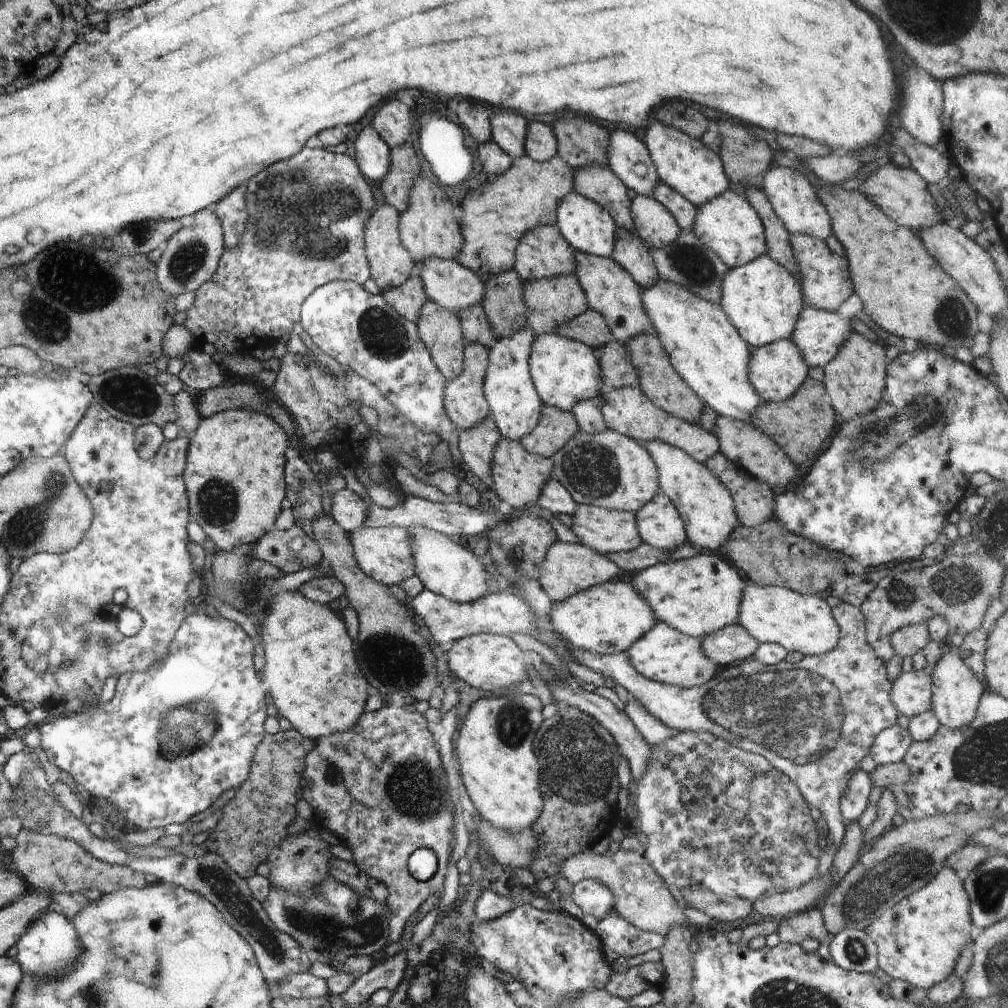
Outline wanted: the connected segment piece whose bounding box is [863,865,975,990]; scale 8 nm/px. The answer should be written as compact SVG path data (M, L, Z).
M945 865L924 888L900 900L863 931L877 946L878 967L894 979L928 990L954 973L960 952L974 939L971 922L963 881Z

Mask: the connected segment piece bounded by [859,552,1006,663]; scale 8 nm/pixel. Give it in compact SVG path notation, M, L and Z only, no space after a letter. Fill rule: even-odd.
M977 552L962 554L962 556L948 554L946 558L937 564L920 569L896 572L894 576L884 576L859 606L865 618L868 644L871 644L876 656L880 656L886 663L895 653L890 642L890 636L894 632L898 632L904 626L912 626L913 624L925 625L932 617L942 616L948 622L949 628L946 641L952 646L959 647L964 642L967 634L970 634L976 628L981 628L982 619L988 606L990 606L992 600L999 598L1004 572L1006 570L1000 558L990 556L990 554L982 555Z

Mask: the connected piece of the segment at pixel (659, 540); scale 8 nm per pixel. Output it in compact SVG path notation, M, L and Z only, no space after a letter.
M661 492L656 493L635 515L642 543L670 552L688 543L685 521L672 501Z

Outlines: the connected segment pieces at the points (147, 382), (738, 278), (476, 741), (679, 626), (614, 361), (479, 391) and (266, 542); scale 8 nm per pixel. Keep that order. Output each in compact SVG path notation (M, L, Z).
M127 366L92 375L88 388L95 394L95 403L98 403L110 416L130 423L136 428L148 423L164 427L168 422L178 421L174 397L156 382L154 376L144 373L139 366Z
M765 253L744 266L728 270L722 282L720 305L749 348L760 348L776 340L792 339L805 303L797 278Z
M522 691L503 693L497 698L480 699L472 705L466 720L459 727L460 736L454 753L461 766L464 786L469 791L470 800L483 820L496 828L520 832L536 822L542 812L542 793L539 789L540 770L534 756L533 742L538 727L544 722L542 716L543 698Z
M700 551L691 558L660 562L640 570L630 584L652 608L657 621L672 626L684 636L703 638L738 622L744 578L719 553Z
M656 334L634 336L626 345L610 337L600 349L598 361L600 376L604 378L608 390L620 387L640 388L652 404L668 414L686 420L690 424L699 422L706 406L670 364L669 356L664 348L661 348Z
M470 342L464 348L464 362L460 376L456 376L454 380L450 380L444 390L444 406L448 418L457 429L468 430L474 424L482 422L486 416L490 415L489 406L483 391L483 382L488 368L489 348L478 342Z
M307 526L288 530L274 527L254 544L252 556L274 565L284 575L324 564L322 551Z

